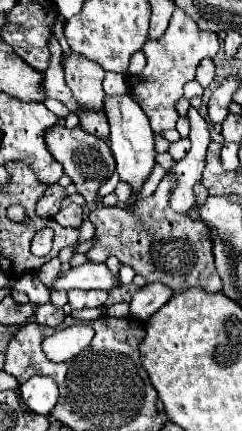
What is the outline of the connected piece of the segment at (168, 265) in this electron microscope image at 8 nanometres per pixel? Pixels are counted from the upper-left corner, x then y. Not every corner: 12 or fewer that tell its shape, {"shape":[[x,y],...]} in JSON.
{"shape":[[166,174],[132,208],[98,206],[88,260],[176,292],[218,292],[204,222],[168,206]]}

